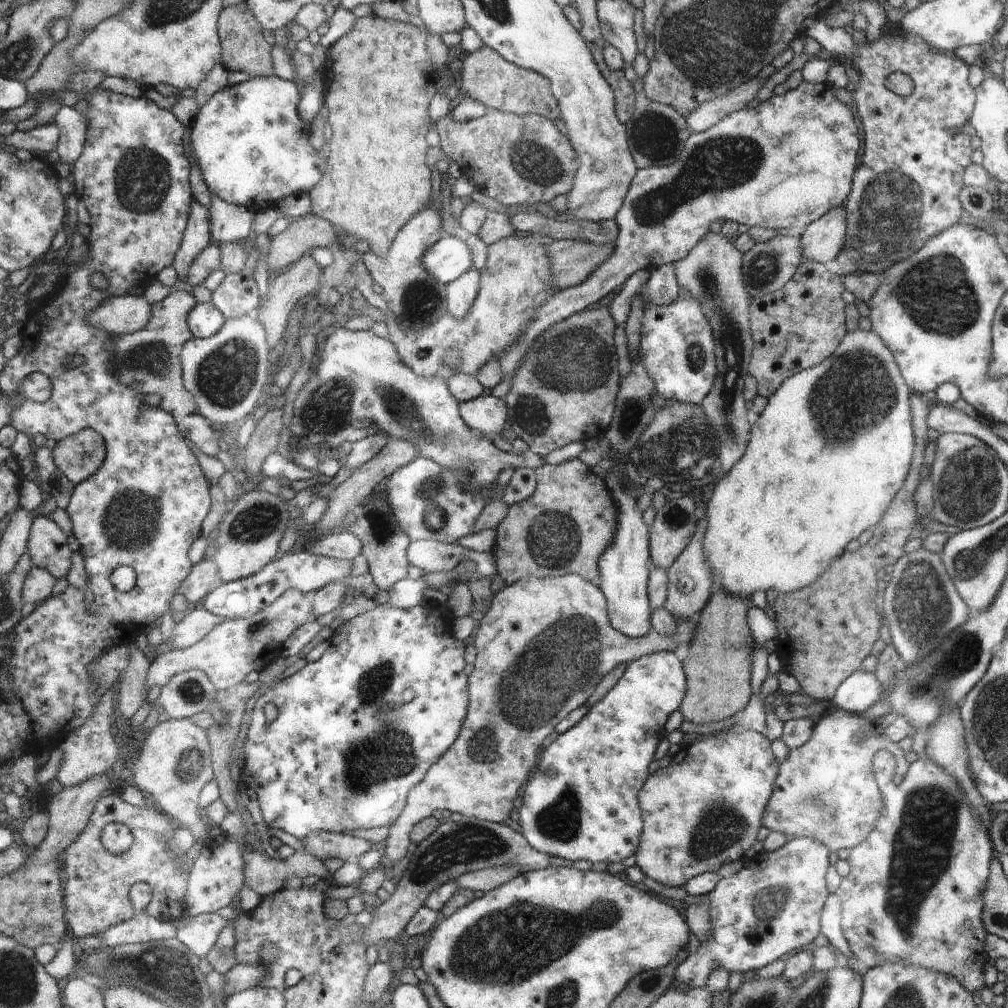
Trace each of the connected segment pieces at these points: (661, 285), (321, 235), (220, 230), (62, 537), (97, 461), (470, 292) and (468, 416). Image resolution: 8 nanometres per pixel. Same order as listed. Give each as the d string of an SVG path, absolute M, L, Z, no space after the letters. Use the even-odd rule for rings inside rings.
M668 264L657 267L642 288L644 305L670 305L675 302L680 290L675 266Z
M312 213L294 219L291 226L271 240L267 259L269 274L276 275L278 268L294 265L315 247L327 247L337 241L337 229Z
M216 193L210 194L212 206L212 231L215 241L220 243L238 243L250 235L256 212L243 204L230 203L218 197Z
M37 516L28 552L37 567L47 569L57 580L68 580L75 549L74 540L54 520Z
M93 429L58 441L54 450L58 467L77 486L98 474L107 460L107 441Z
M470 268L460 279L446 286L448 292L449 314L454 319L463 320L472 309L479 294L480 274L476 268Z
M489 392L478 399L461 403L463 419L470 429L482 435L500 434L507 422L507 413L504 400L494 397Z

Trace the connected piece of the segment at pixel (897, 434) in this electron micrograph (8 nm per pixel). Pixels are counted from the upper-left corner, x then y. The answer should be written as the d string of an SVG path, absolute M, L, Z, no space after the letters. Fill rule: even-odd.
M859 328L848 332L829 359L806 369L806 372L797 374L798 376L792 375L786 380L786 384L781 385L778 396L768 399L768 405L762 414L753 417L748 447L743 458L722 478L721 482L716 484L712 498L701 511L708 522L703 550L713 572L715 586L721 587L735 597L744 597L749 601L757 590L766 593L773 589L777 592L792 593L819 579L820 574L824 574L847 551L847 544L851 540L859 539L862 532L874 528L881 521L882 516L892 506L897 493L904 487L913 468L917 434L911 411L911 399L915 393L904 380L892 350L885 345L877 333Z

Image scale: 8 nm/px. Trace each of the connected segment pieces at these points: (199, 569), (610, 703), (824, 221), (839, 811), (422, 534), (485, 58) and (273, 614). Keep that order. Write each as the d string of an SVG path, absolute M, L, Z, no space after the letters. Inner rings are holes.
M204 560L193 567L193 572L181 587L180 594L186 597L190 606L201 605L220 584L223 582L217 563L214 560Z
M655 653L635 659L630 663L621 680L610 690L597 704L594 704L588 714L570 728L565 734L559 735L546 751L543 752L541 764L535 770L534 776L530 778L529 784L523 789L522 807L518 810L520 818L518 822L522 827L522 833L525 840L537 849L539 852L546 852L549 856L560 857L566 860L578 861L587 860L594 864L596 862L622 863L624 858L632 856L638 850L638 842L640 842L640 832L642 832L642 810L640 810L640 802L638 802L638 792L642 791L642 784L648 778L648 766L654 760L654 752L656 746L660 742L660 738L666 734L664 732L664 724L666 724L670 714L681 708L685 700L686 692L688 692L688 678L685 676L684 662L680 662L674 653Z
M845 204L834 207L801 232L803 260L826 264L840 255L847 234L846 214Z
M829 705L826 714L816 722L810 739L789 752L780 765L780 774L773 785L773 795L765 809L761 826L770 831L822 841L830 852L852 849L860 845L876 827L884 804L872 772L876 753L889 751L896 761L895 784L909 769L905 753L885 734L876 734L875 725Z
M417 457L407 466L396 470L385 482L383 491L394 512L397 524L412 541L431 539L442 543L456 543L470 533L472 524L482 512L482 496L461 490L457 475L425 457Z
M485 45L479 50L465 55L463 62L458 81L469 98L480 102L488 109L517 115L533 113L546 116L546 119L560 119L560 106L557 104L557 98L553 96L552 84L548 77L506 61L500 53Z
M291 589L255 617L228 619L195 646L164 652L149 671L146 698L150 698L156 686L164 688L178 674L185 671L199 669L206 672L217 689L222 691L242 683L250 672L260 672L265 668L270 668L270 664L278 664L278 660L282 660L282 648L286 640L290 639L299 627L309 623L310 620L318 619L313 614L314 600L314 592L302 593Z

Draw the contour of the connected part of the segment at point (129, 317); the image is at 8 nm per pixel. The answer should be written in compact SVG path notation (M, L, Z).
M111 295L109 299L102 304L102 307L91 315L90 320L97 328L105 329L110 334L114 334L114 336L138 333L144 331L153 320L153 304L150 303L144 295Z

